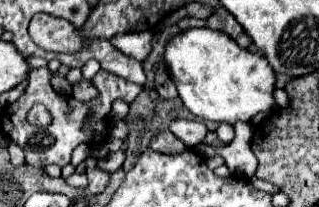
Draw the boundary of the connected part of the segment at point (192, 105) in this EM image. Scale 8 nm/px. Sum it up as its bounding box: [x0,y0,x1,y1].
[164,27,276,125]

